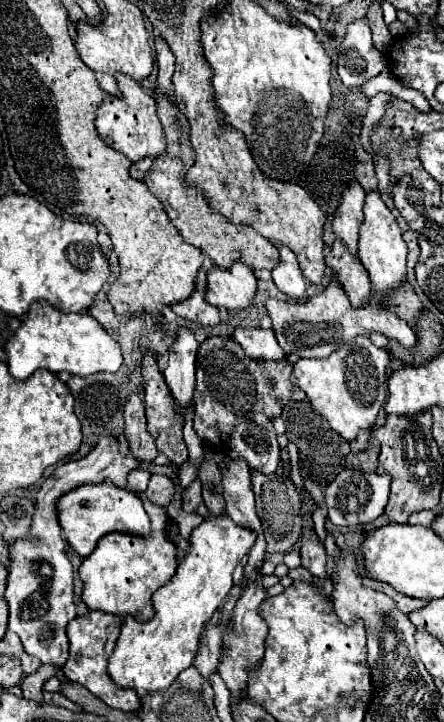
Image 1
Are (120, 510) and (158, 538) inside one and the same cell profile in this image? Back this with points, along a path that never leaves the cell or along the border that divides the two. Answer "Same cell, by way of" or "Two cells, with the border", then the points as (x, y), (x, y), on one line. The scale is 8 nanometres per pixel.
Two cells, with the border (99, 544), (100, 538), (107, 536), (110, 532), (129, 532), (130, 534), (144, 536), (150, 533), (150, 517), (146, 512), (142, 499), (137, 494)

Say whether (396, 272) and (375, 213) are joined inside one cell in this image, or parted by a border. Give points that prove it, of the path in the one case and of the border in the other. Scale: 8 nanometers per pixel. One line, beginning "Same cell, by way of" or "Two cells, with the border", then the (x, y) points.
Same cell, by way of (389, 242)

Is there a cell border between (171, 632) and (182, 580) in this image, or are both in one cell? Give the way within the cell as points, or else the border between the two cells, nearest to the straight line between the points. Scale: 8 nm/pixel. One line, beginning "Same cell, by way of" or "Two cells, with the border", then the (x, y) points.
Same cell, by way of (190, 601)

